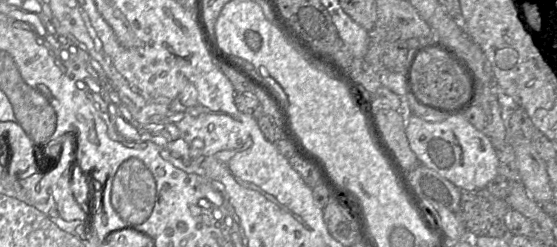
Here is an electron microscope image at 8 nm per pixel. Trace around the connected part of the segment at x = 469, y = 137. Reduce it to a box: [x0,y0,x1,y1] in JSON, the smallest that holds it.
[406,115,498,190]

